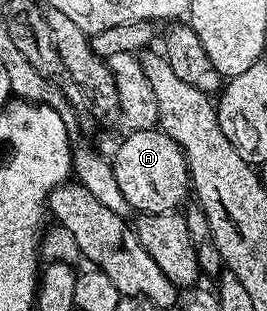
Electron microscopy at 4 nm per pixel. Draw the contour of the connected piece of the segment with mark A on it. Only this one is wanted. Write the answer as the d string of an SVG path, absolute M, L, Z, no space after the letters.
M147 128L127 133L123 137L116 156L111 157L114 178L118 178L118 186L126 202L130 202L133 213L162 214L177 211L180 203L190 196L190 177L188 175L188 159L184 152L162 130Z

